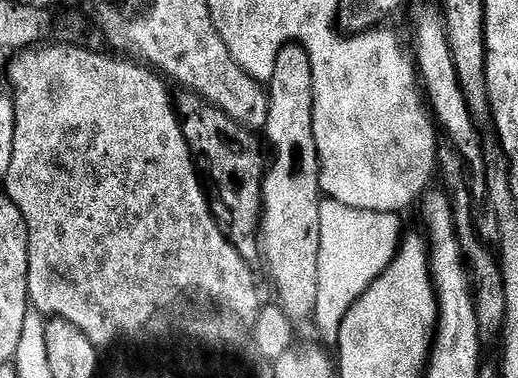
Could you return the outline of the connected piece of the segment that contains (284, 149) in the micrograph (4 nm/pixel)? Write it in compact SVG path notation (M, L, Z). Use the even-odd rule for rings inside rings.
M299 43L286 44L277 54L277 63L265 88L267 94L267 126L265 135L269 145L269 163L263 178L263 219L259 221L261 260L267 263L271 284L275 287L277 305L295 326L312 323L317 306L317 262L321 246L321 189L319 186L319 155L317 138L313 130L313 106L315 105L315 75L309 62L309 54Z

